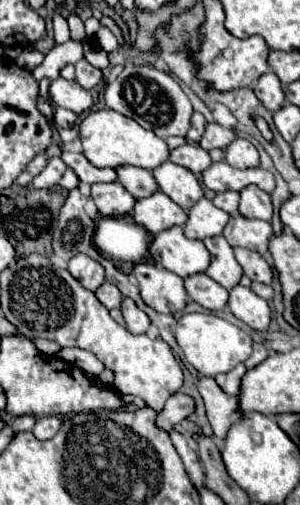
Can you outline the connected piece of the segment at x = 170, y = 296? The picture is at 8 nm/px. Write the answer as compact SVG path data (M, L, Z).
M140 262L133 267L139 281L141 299L159 313L175 313L185 307L187 293L183 279L154 262Z

